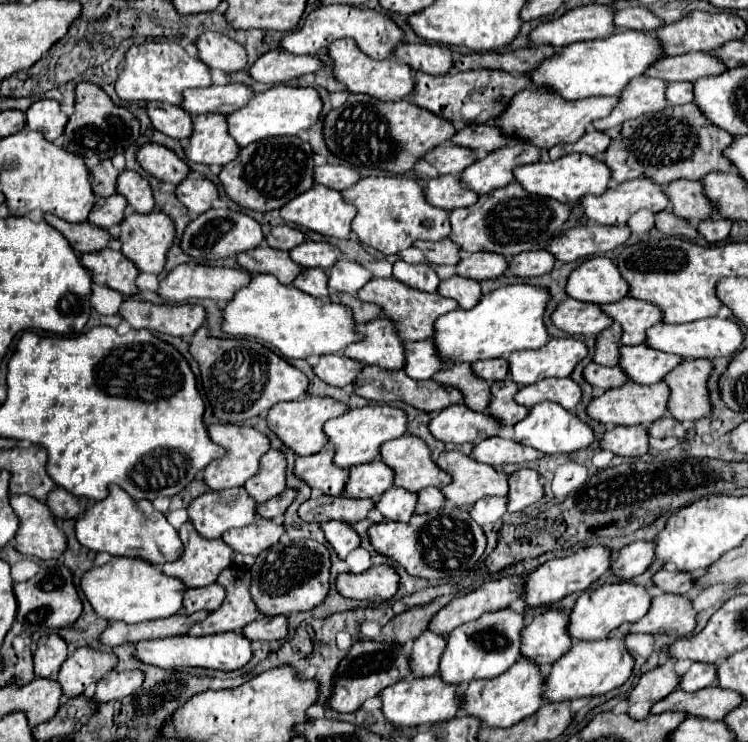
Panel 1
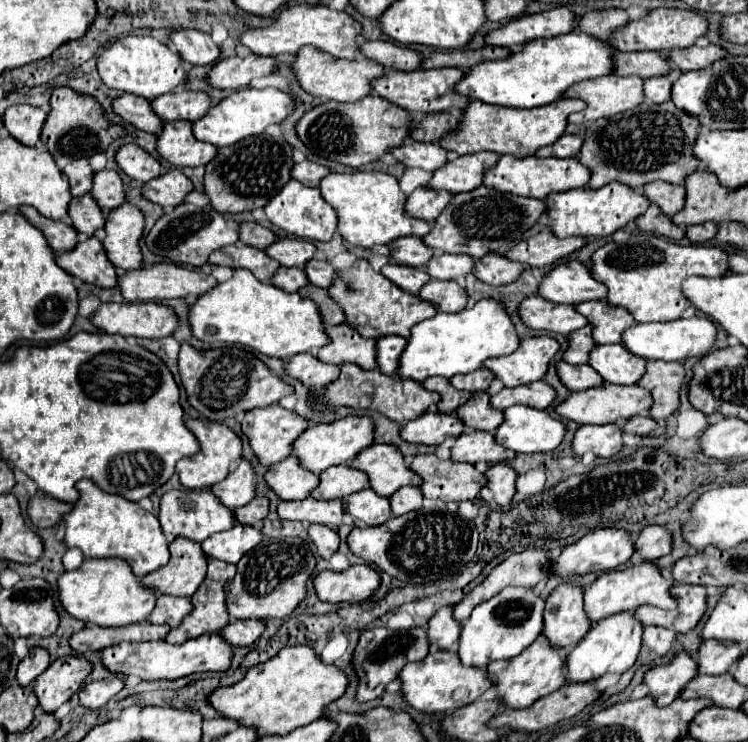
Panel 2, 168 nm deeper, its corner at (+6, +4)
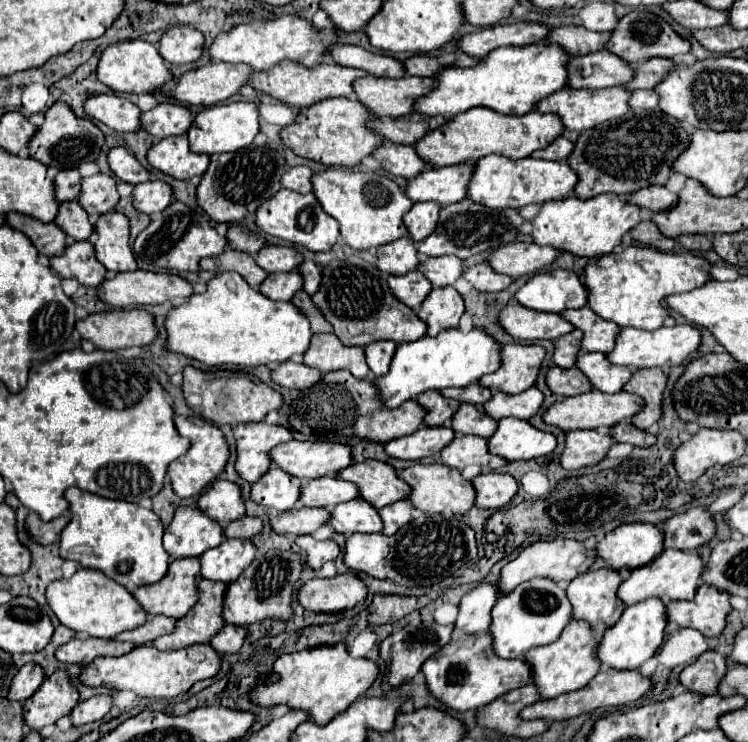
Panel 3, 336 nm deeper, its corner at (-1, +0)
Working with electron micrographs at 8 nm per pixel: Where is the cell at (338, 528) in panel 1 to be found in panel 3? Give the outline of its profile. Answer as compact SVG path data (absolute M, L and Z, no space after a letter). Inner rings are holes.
M312 535L296 537L296 545L300 545L308 553L308 565L312 569L320 569L326 561L334 561L340 555L340 547L332 541L316 541Z

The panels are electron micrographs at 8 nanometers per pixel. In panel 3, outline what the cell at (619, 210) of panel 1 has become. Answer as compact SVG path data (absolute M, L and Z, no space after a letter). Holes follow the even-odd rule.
M604 193L586 201L578 197L548 201L542 205L542 211L532 219L532 239L538 245L552 245L574 255L600 257L612 253L622 243L622 237L642 221L640 213L642 209L638 205L626 203L626 199L616 193Z

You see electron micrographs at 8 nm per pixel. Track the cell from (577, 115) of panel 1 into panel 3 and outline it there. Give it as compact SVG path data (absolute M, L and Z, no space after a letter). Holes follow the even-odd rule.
M486 107L470 109L466 113L460 113L452 117L446 125L430 131L424 139L420 139L414 147L420 157L430 161L432 167L444 167L444 165L456 165L456 163L472 163L478 161L478 157L486 155L504 155L510 159L524 159L530 157L536 149L542 149L550 145L556 137L562 135L562 117L550 113L542 115L538 111L526 113L522 117L518 115L500 115Z

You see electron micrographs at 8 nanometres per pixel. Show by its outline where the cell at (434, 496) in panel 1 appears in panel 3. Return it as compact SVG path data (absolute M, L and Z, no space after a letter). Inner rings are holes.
M402 499L402 501L398 501L398 503L392 503L392 505L382 507L378 513L382 513L384 533L386 533L386 535L394 535L402 525L410 523L412 511L414 511L414 505L410 505L408 499Z

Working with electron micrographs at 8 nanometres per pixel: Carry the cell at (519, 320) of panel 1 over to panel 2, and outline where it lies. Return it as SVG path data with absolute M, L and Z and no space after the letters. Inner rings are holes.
M481 299L471 309L463 309L461 313L437 313L435 317L415 325L399 357L399 367L395 373L401 379L413 379L417 383L423 383L427 377L435 375L451 379L453 375L479 369L489 357L509 355L517 347L519 337L505 309L493 299Z

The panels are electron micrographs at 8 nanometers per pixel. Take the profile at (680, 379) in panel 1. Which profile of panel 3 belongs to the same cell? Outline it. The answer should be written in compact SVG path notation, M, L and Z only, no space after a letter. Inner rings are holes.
M638 369L624 385L624 391L636 393L646 401L646 407L632 419L638 429L650 429L662 419L662 399L668 375L660 369Z

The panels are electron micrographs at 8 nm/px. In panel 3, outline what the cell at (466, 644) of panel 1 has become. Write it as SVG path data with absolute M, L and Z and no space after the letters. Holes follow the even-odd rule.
M532 579L524 585L518 585L512 593L498 599L492 609L492 623L490 623L490 637L492 649L502 659L518 659L532 647L550 645L562 629L570 623L570 601L566 593L550 579Z

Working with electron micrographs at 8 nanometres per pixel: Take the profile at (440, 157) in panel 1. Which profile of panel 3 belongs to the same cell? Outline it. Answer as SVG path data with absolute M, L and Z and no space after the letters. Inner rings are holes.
M386 141L374 151L374 157L386 171L404 177L407 181L414 179L418 173L422 173L424 167L428 167L428 161L416 157L416 149L412 145L396 145Z

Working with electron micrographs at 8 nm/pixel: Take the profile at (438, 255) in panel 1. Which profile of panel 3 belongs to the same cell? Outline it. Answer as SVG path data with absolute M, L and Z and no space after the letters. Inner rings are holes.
M402 237L390 245L382 245L376 251L378 269L390 275L406 275L418 267L416 243L410 237Z

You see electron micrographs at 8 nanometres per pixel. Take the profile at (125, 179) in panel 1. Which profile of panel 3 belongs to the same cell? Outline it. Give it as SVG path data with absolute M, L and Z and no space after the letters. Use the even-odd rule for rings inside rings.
M102 173L82 179L82 191L78 201L86 209L90 219L96 221L102 213L108 213L118 205L120 195L116 191L116 181Z

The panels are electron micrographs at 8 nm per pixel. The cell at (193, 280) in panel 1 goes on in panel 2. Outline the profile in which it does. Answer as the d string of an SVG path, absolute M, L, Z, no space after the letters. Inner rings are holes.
M155 263L151 267L143 267L137 271L125 271L119 277L119 289L126 302L133 301L163 301L163 299L183 298L189 305L195 303L199 295L207 293L207 289L215 287L213 275L205 275L201 271L185 269L175 263Z

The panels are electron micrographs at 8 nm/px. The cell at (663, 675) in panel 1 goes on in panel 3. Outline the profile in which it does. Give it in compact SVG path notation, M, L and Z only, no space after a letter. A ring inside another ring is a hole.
M706 651L696 659L696 663L688 665L678 679L688 691L694 691L698 695L714 695L724 671L726 657L718 655L716 651Z

